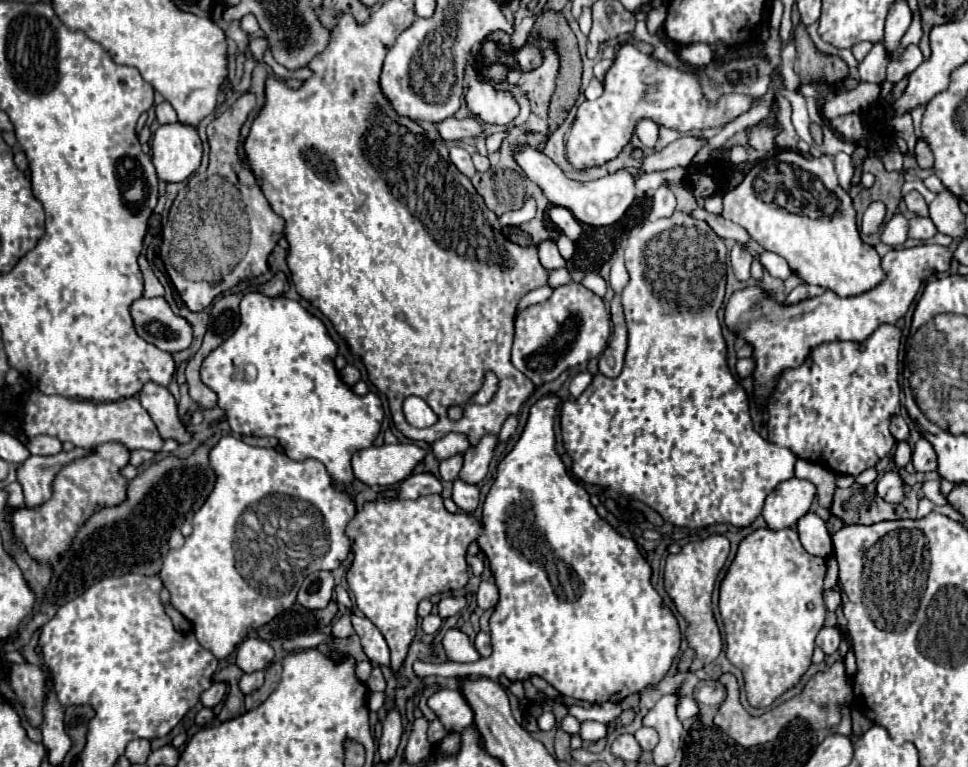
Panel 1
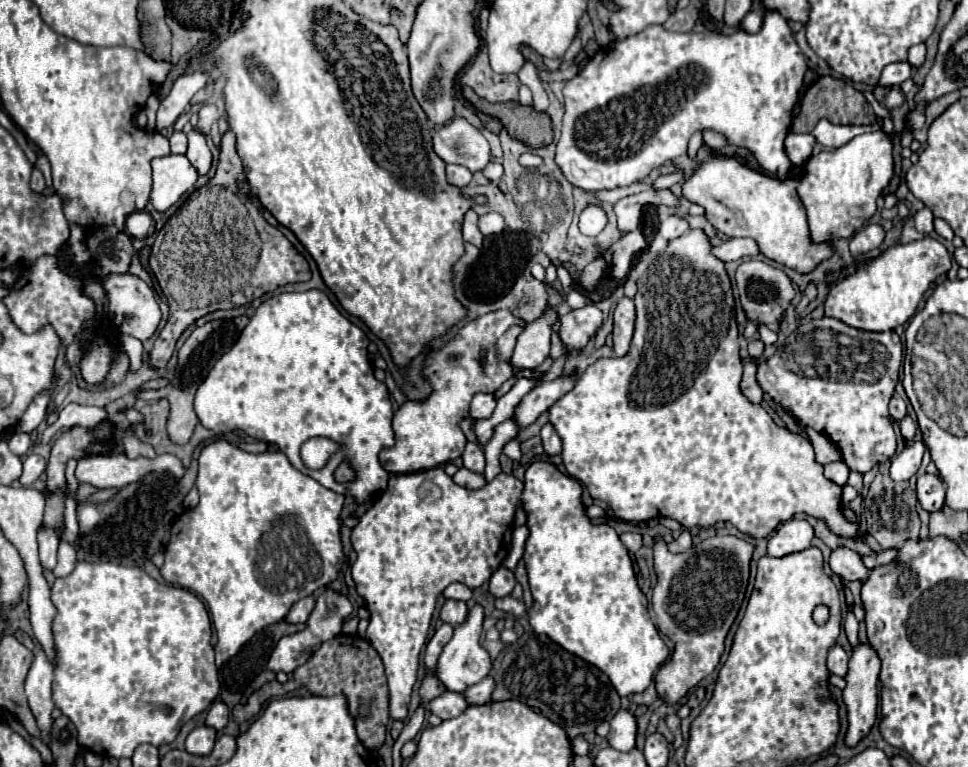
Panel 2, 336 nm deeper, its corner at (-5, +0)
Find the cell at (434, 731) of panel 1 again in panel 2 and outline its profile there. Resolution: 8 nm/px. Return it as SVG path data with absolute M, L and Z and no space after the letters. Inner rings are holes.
M446 691L428 705L428 711L438 715L440 719L452 719L452 717L458 717L466 707L468 707L468 703L464 701L464 697L460 693Z

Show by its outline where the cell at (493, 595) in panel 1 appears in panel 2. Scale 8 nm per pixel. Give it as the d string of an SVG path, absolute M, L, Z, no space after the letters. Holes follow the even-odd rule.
M500 567L496 569L496 573L490 577L490 593L494 597L506 597L512 593L516 585L516 579L514 579L514 573L506 567Z

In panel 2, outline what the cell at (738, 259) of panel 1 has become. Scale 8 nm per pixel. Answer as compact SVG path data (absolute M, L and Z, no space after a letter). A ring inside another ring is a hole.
M748 259L748 263L740 263L736 269L736 285L746 317L756 325L766 325L772 331L780 331L784 313L796 295L790 277L782 269L776 269L760 259Z

